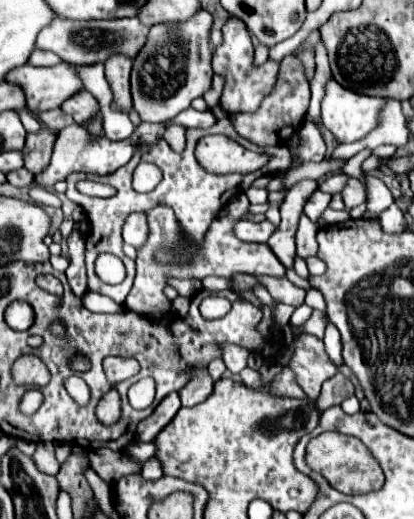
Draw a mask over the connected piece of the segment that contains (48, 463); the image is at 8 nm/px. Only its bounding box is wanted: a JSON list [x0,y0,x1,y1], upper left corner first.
[33,443,59,475]

